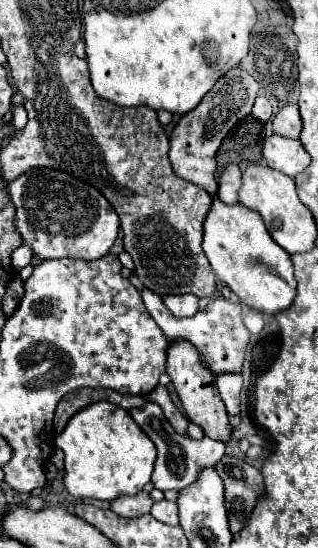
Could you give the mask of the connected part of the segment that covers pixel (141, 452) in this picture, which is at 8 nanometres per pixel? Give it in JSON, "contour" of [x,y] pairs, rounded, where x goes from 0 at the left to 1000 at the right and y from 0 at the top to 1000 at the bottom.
{"contour":[[[302,732],[252,746],[170,808],[208,830],[201,881],[233,907],[352,914],[384,900],[428,903],[472,878],[491,841],[491,816],[465,794],[409,765],[396,746],[340,732]]]}

